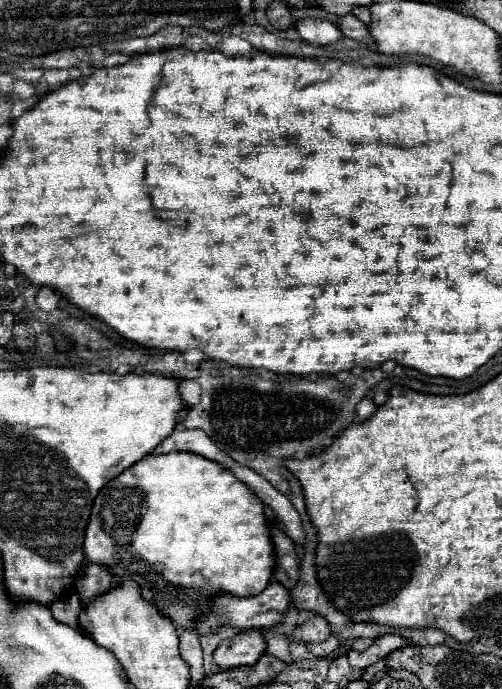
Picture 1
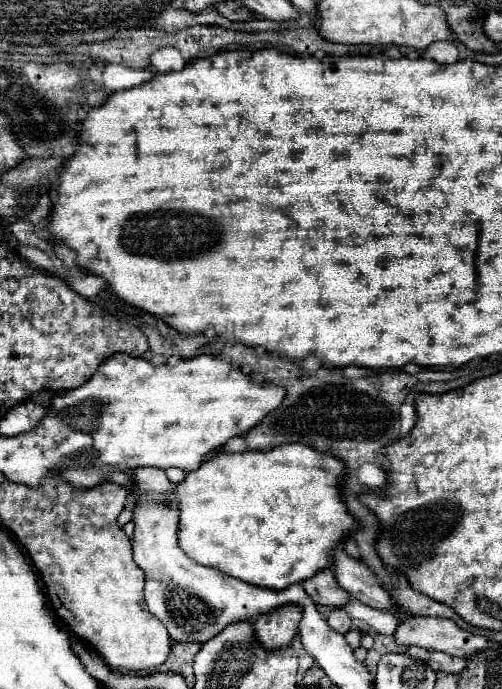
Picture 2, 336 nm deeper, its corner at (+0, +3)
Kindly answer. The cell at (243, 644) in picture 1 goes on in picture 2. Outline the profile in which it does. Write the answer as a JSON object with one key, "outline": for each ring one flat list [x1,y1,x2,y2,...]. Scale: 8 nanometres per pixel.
{"outline":[[281,606,269,614,261,614,253,628,259,644,265,650,279,650,287,648,297,634,297,624,301,620,301,610,297,606]]}

